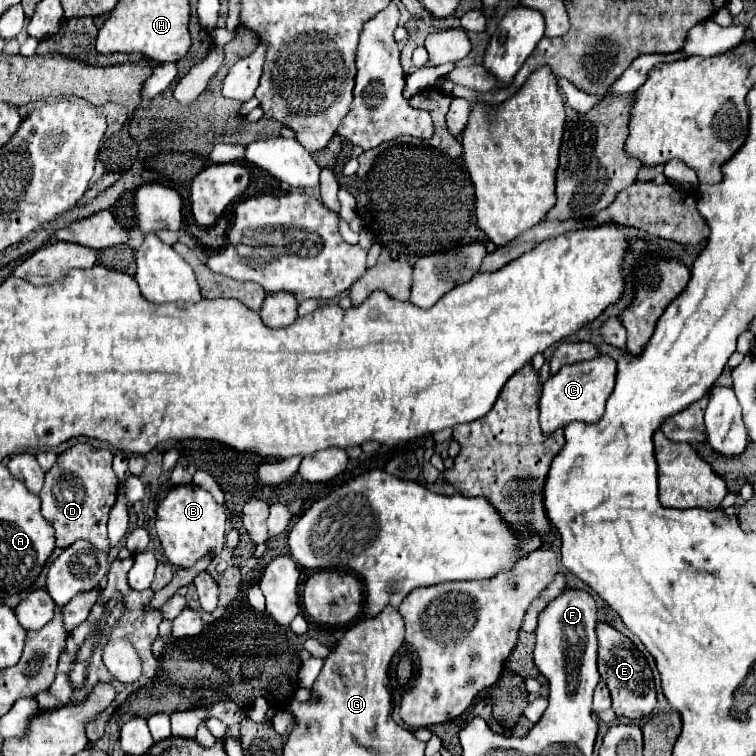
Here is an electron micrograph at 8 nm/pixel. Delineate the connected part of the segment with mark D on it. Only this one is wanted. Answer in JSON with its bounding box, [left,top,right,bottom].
[40,443,118,551]

